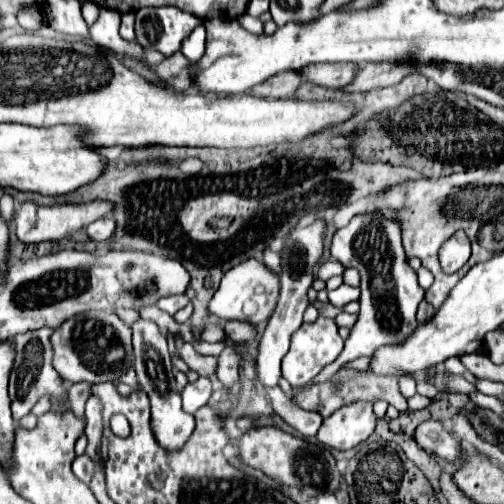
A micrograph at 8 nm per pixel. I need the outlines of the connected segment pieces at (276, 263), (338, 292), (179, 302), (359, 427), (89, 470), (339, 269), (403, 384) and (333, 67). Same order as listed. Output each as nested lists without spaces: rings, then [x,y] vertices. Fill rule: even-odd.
[[[268,250],[268,252],[264,252],[264,264],[266,264],[266,268],[270,270],[270,272],[274,272],[274,274],[280,274],[280,254],[276,254],[276,252],[272,252],[272,250]]]
[[[343,283],[339,288],[328,291],[328,299],[332,305],[343,307],[352,301],[358,301],[360,293],[359,287],[351,287]]]
[[[180,294],[180,296],[170,296],[170,298],[162,298],[162,300],[158,300],[156,302],[156,306],[160,308],[160,310],[164,310],[164,312],[168,312],[170,316],[174,316],[180,308],[184,308],[188,304],[188,298],[184,296],[184,294]]]
[[[356,400],[338,408],[330,418],[324,418],[318,440],[324,446],[348,450],[364,442],[376,428],[376,414],[374,404],[366,400]]]
[[[86,454],[78,458],[74,464],[72,464],[72,472],[78,480],[82,480],[84,484],[90,484],[90,478],[93,477],[95,470],[95,462],[90,460],[90,457]]]
[[[328,260],[328,262],[324,262],[320,268],[318,268],[318,278],[320,280],[328,280],[328,278],[332,278],[332,276],[340,276],[344,272],[344,266],[340,264],[340,262],[336,262],[336,260]]]
[[[402,376],[399,379],[399,388],[405,398],[410,398],[416,394],[416,383],[413,378]]]
[[[318,64],[316,68],[306,68],[304,76],[308,82],[326,88],[346,88],[356,78],[360,66],[358,64]]]

